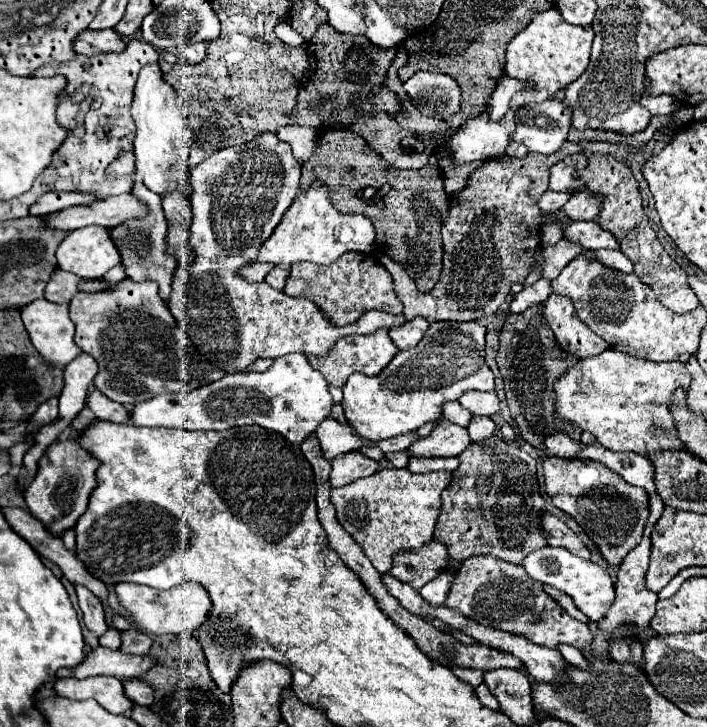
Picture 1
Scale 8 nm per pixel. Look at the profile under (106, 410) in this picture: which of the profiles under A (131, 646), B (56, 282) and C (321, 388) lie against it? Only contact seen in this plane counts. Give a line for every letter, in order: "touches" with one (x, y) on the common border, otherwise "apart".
A: apart
B: apart
C: touches (129, 415)

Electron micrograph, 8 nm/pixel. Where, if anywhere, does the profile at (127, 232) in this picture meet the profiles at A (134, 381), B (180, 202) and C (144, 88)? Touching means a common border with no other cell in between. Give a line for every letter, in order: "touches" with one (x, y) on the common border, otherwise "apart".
A: touches (151, 280)
B: touches (167, 232)
C: touches (149, 188)

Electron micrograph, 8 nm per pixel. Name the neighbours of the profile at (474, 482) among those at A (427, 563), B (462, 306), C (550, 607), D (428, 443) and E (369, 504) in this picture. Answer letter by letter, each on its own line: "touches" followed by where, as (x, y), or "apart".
A: touches (444, 545)
B: apart
C: touches (493, 556)
D: touches (464, 448)
E: touches (441, 504)

